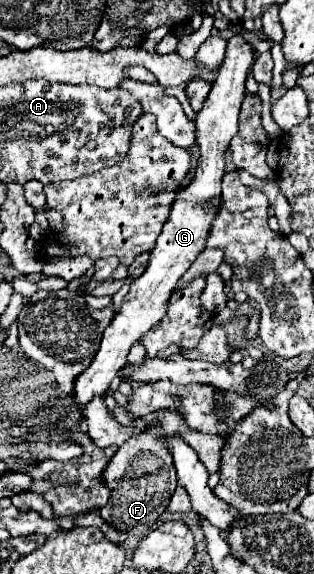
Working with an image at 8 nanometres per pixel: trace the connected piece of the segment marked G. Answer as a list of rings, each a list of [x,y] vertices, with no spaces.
[[[242,36],[230,38],[226,58],[218,68],[218,80],[212,84],[212,90],[204,102],[204,108],[198,112],[196,142],[200,148],[200,158],[198,158],[196,174],[192,182],[188,182],[188,186],[176,196],[170,220],[164,224],[164,230],[158,236],[156,248],[150,254],[150,264],[146,272],[130,284],[130,292],[122,300],[120,310],[116,312],[110,326],[104,330],[100,350],[96,352],[92,364],[76,378],[74,390],[72,390],[72,396],[74,396],[72,406],[66,408],[66,414],[58,418],[54,426],[58,434],[68,434],[76,430],[80,426],[80,420],[84,418],[82,414],[84,406],[92,402],[92,398],[96,396],[106,396],[112,378],[126,366],[128,362],[126,356],[132,344],[138,342],[158,320],[164,318],[170,296],[174,294],[174,286],[178,284],[178,278],[182,278],[182,274],[190,268],[194,258],[206,248],[206,234],[210,234],[210,222],[218,214],[220,196],[222,196],[220,184],[226,174],[224,156],[230,148],[230,140],[238,132],[238,114],[244,100],[244,82],[252,62],[254,62],[254,52],[250,44]]]

